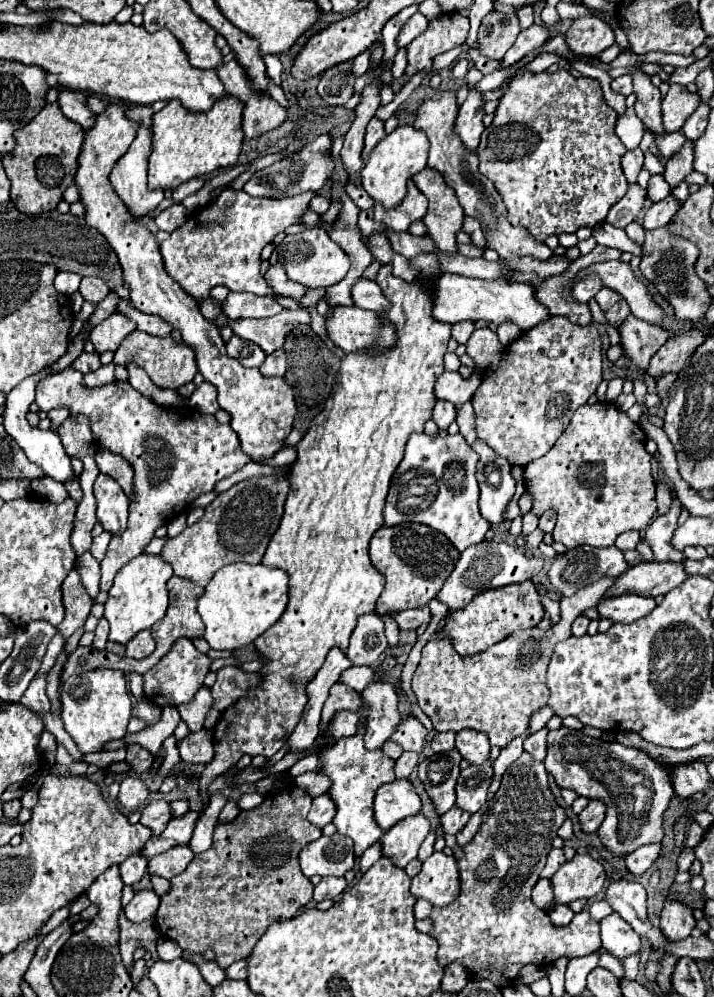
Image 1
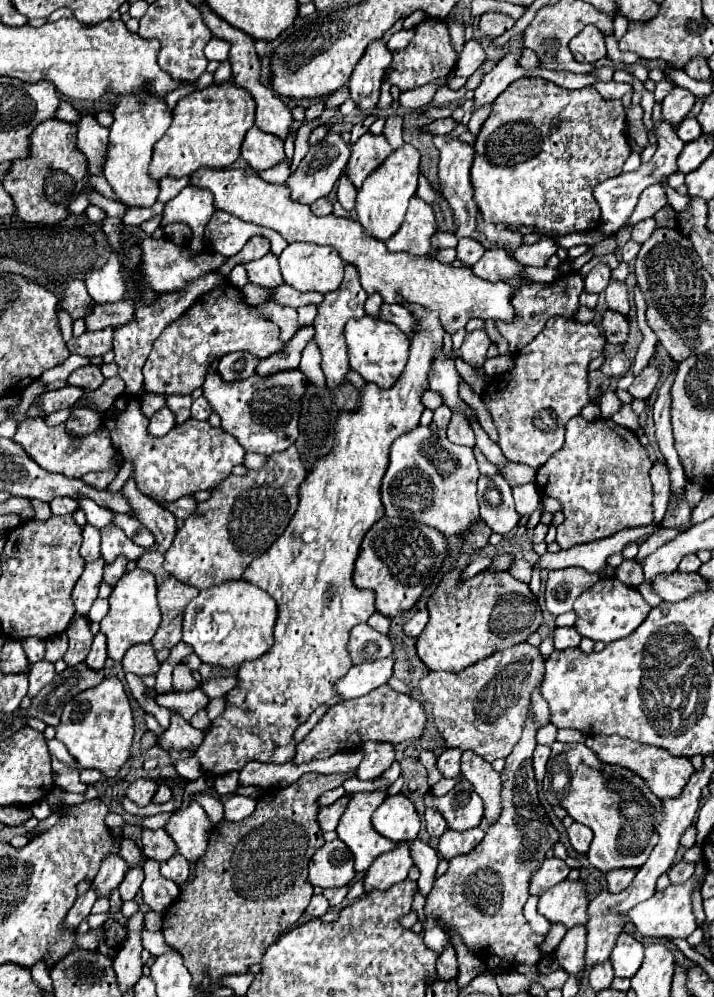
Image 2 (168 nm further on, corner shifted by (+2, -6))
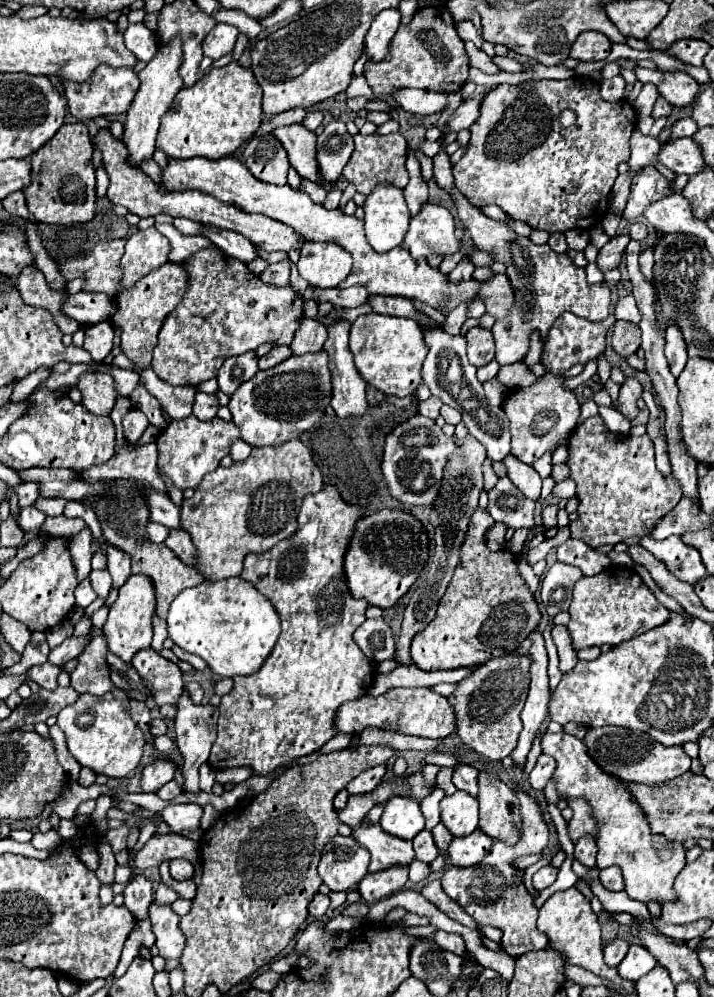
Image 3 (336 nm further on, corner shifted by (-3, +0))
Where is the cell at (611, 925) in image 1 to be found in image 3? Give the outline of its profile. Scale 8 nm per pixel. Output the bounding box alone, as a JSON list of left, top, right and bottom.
[618,945,656,981]

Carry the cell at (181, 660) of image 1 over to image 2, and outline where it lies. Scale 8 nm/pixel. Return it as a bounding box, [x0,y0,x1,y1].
[173,663,197,691]

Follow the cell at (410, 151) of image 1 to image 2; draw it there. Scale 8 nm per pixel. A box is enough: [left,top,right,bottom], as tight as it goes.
[355,143,419,241]

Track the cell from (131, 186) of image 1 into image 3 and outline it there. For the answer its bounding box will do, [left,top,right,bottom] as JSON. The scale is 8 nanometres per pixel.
[122,43,184,167]

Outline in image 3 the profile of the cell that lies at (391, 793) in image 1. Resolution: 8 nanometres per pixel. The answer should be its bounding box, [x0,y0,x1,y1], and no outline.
[380,795,424,839]

